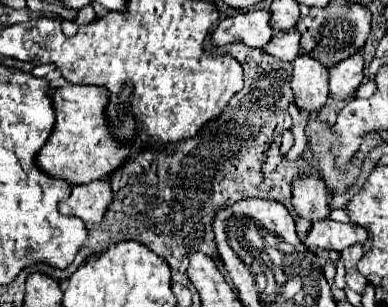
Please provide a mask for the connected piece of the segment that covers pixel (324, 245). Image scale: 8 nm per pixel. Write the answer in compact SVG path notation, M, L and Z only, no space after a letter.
M330 219L318 221L312 225L304 245L316 253L316 249L324 249L324 251L344 251L346 247L352 245L364 245L368 239L368 233L358 227L358 225L350 225L350 223L334 223Z

